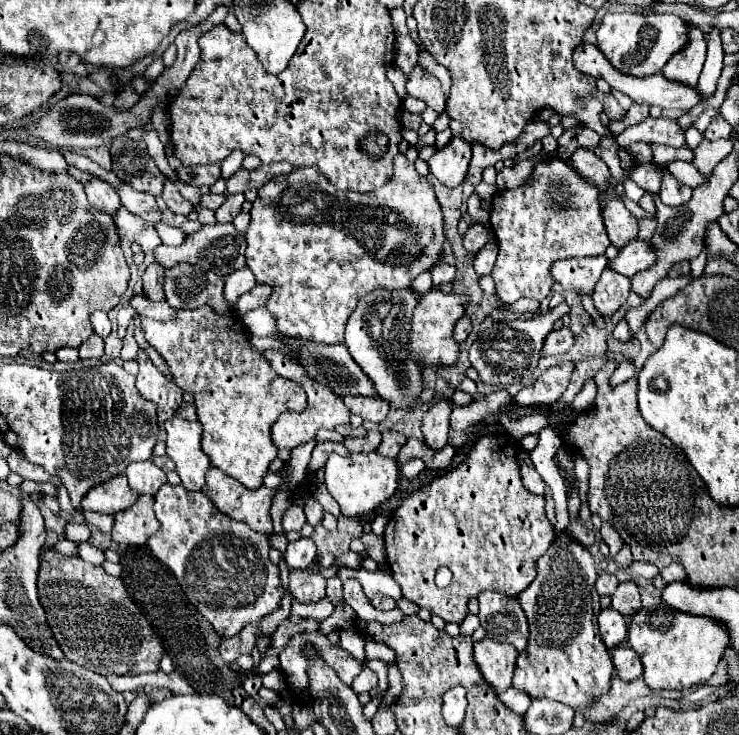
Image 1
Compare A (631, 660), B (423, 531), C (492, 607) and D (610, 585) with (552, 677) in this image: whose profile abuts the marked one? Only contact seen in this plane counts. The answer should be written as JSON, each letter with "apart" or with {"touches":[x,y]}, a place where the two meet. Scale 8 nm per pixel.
{"A":{"touches":[612,662]},"B":{"touches":[536,569]},"C":{"touches":[526,620]},"D":{"touches":[595,588]}}

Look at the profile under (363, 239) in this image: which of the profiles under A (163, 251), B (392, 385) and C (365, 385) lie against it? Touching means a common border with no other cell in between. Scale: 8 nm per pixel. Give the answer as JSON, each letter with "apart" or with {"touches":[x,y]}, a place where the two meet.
{"A":{"touches":[245,249]},"B":{"touches":[364,296]},"C":{"touches":[310,339]}}

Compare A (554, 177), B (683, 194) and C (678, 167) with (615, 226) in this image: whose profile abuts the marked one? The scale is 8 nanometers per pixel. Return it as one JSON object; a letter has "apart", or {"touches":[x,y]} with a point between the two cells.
{"A":{"touches":[603,222]},"B":"apart","C":"apart"}

